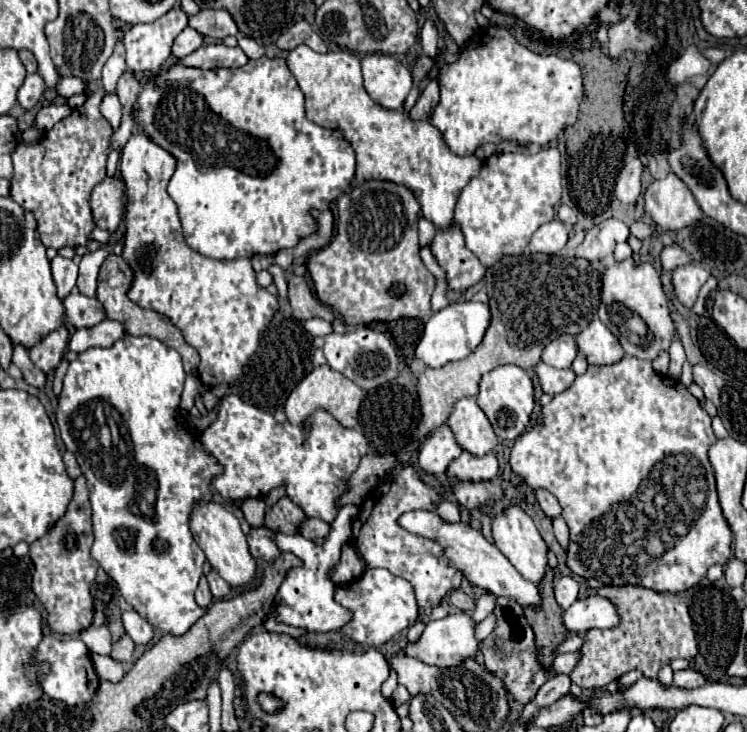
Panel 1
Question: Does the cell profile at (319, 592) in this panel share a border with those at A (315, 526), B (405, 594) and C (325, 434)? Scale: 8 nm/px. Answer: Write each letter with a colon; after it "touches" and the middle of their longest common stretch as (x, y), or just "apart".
A: touches (305, 536)
B: touches (343, 608)
C: touches (335, 515)

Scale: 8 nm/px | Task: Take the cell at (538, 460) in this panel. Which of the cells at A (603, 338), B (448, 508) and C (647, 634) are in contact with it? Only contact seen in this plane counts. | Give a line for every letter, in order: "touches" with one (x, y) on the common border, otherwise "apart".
A: touches (607, 364)
B: apart
C: touches (638, 585)

